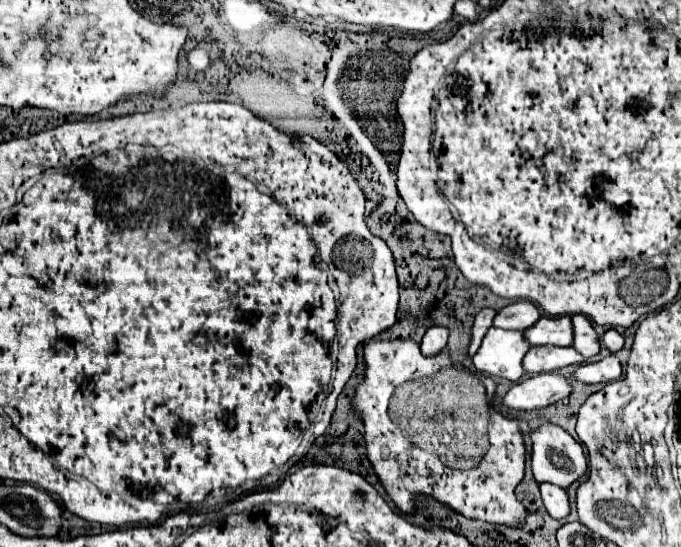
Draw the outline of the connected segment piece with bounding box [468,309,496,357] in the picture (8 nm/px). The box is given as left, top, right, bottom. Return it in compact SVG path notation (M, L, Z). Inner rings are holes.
M482 309L476 317L474 317L474 325L472 325L472 337L470 337L470 345L468 345L468 357L474 357L474 353L478 351L486 331L492 327L492 319L494 319L494 309Z

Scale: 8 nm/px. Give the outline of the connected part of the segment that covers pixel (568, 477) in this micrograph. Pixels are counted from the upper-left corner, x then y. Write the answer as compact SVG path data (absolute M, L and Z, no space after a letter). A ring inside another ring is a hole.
M544 421L544 423L540 423L538 427L534 427L530 431L530 439L532 439L530 463L532 463L534 479L538 483L550 481L550 483L554 483L554 485L558 485L562 489L568 489L572 481L576 481L580 475L584 475L584 471L586 471L586 455L584 455L584 449L560 425L550 423L550 421Z

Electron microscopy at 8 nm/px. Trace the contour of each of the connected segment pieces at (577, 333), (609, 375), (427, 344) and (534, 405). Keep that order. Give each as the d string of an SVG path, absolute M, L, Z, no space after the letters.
M574 315L572 317L572 327L574 327L574 341L572 347L584 357L592 357L600 351L600 343L598 343L598 335L592 329L590 321L584 315Z
M612 353L608 357L604 357L598 363L582 363L574 369L572 379L586 383L586 385L594 385L594 383L610 383L616 381L622 375L622 367L618 357Z
M430 327L420 343L422 355L424 357L436 357L446 349L446 339L448 339L448 329L446 327Z
M540 373L512 385L504 395L502 405L518 411L534 411L568 397L570 389L570 379L558 373Z

